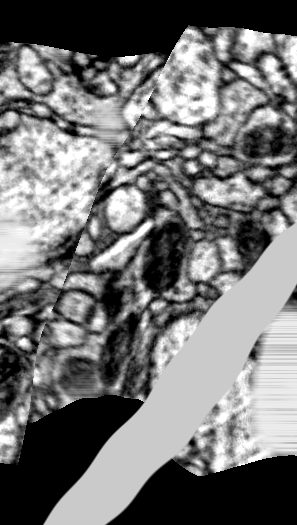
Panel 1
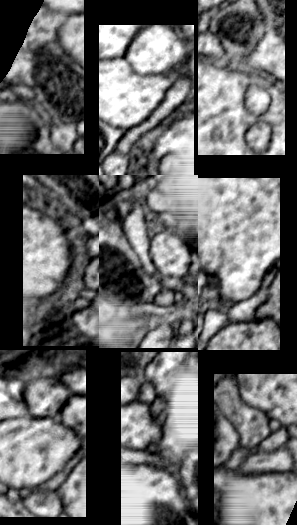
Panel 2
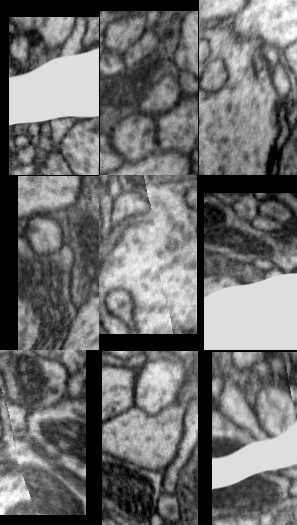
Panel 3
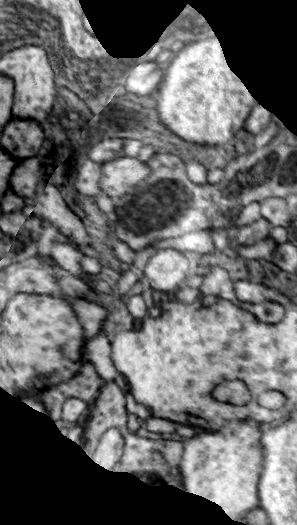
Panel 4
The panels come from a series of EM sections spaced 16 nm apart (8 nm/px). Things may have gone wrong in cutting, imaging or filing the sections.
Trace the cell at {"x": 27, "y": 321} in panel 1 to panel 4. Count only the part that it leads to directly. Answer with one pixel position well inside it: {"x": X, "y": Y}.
{"x": 285, "y": 257}

